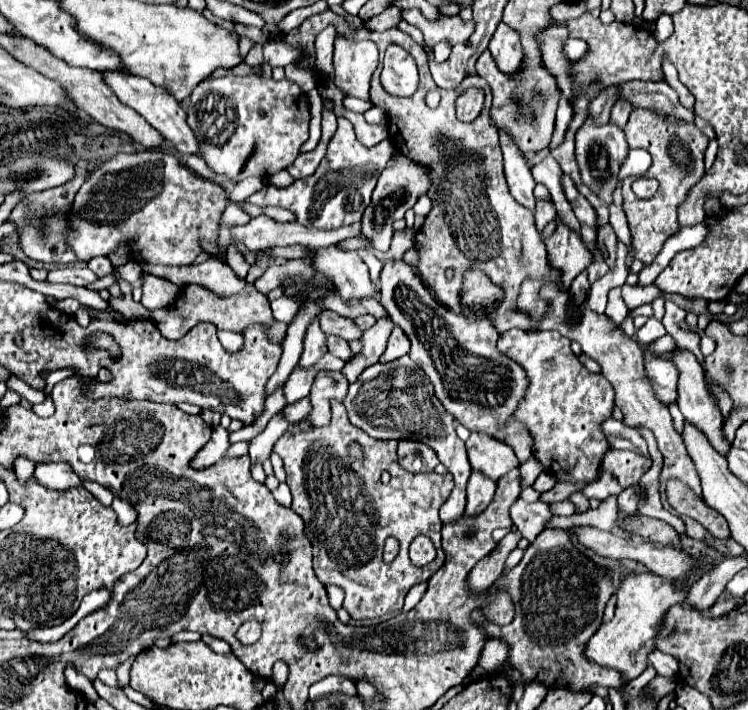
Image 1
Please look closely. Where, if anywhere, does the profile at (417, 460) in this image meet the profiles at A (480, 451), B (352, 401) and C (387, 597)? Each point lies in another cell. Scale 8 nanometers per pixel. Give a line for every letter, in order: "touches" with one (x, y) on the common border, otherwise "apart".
A: apart
B: touches (425, 443)
C: touches (404, 467)

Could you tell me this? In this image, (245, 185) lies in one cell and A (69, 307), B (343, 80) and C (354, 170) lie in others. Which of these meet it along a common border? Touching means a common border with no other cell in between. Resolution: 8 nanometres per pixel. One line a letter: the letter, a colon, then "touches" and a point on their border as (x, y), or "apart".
A: apart
B: apart
C: touches (255, 191)

